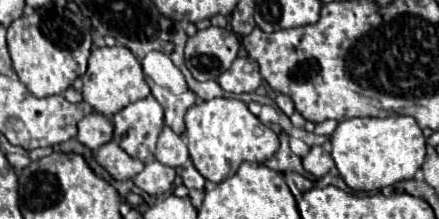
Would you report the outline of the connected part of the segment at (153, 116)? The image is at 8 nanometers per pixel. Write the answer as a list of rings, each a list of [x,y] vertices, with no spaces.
[[[152,95],[140,101],[130,103],[128,107],[124,107],[122,111],[112,115],[112,125],[114,125],[114,137],[116,143],[134,159],[140,161],[148,161],[154,157],[154,149],[156,149],[156,139],[158,133],[162,131],[162,127],[168,127],[164,122],[164,109]]]

